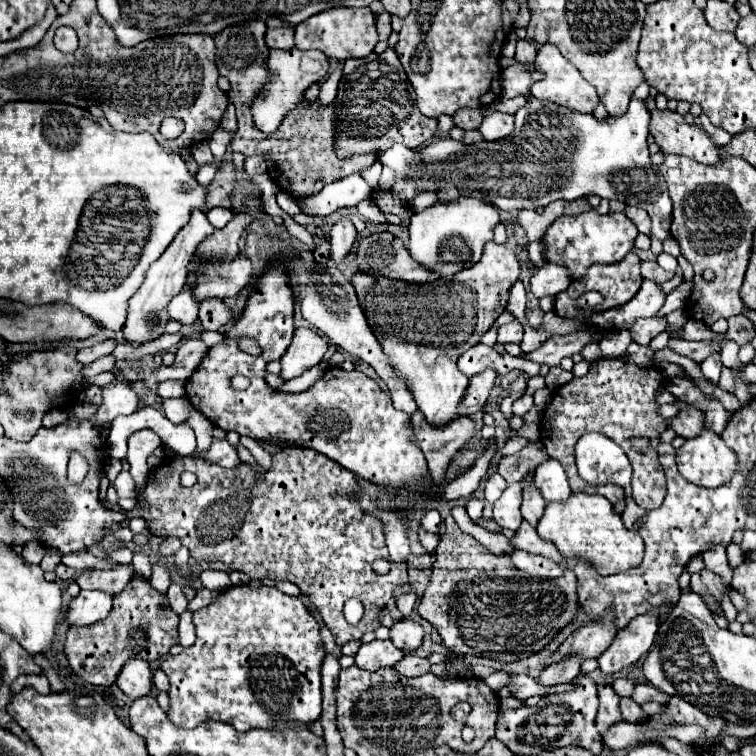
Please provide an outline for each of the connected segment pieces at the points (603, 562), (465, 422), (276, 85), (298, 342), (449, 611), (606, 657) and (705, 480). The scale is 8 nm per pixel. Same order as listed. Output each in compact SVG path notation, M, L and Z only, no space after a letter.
M572 494L566 502L550 502L536 526L538 534L556 544L562 556L580 556L592 562L602 574L616 574L634 568L642 562L644 542L642 538L628 530L614 512L614 506L600 494Z
M416 410L410 420L414 426L414 440L428 460L434 482L440 484L452 456L476 436L476 422L468 416L460 416L454 424L446 424L446 428L430 428L420 410Z
M270 50L268 70L272 80L268 80L262 98L258 98L252 106L254 122L262 132L274 132L278 128L278 122L282 122L282 116L302 98L306 88L316 80L320 82L328 74L328 58L316 50Z
M296 328L292 342L284 356L280 358L280 378L292 380L296 376L302 376L306 370L316 366L328 350L326 338L316 334L310 328Z
M446 516L444 520L444 534L434 550L434 556L436 562L432 566L432 578L420 598L418 614L438 630L442 644L446 644L446 648L454 654L474 654L498 662L522 660L542 650L552 636L576 616L578 598L574 572L564 570L560 578L528 578L514 568L508 558L490 554L474 536L462 532L452 516Z
M652 606L646 614L632 618L630 624L624 630L620 630L620 634L608 646L608 650L598 658L598 668L604 674L612 676L614 672L628 668L632 662L644 656L654 642L660 612L662 606Z
M708 428L676 450L676 462L686 480L706 488L726 484L740 464L738 454L726 446L722 436Z

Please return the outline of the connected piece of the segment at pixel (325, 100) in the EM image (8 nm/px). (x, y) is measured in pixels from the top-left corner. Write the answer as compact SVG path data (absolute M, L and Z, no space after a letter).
M342 62L336 64L336 68L330 72L328 80L320 86L320 104L326 106L336 98L336 90L338 90L338 82L342 78Z

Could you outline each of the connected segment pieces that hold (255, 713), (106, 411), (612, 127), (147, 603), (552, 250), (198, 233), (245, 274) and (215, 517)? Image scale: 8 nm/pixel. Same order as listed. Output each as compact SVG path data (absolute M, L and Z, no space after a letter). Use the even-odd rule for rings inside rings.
M232 586L226 592L222 592L222 596L206 606L194 612L194 624L196 624L196 642L190 648L184 648L180 654L172 656L168 654L160 668L164 670L164 674L170 680L170 690L168 690L168 698L170 698L170 710L168 710L168 718L172 720L172 724L180 726L180 728L194 728L198 726L202 720L208 718L216 718L222 722L232 722L232 726L236 730L252 730L252 728L278 728L278 726L294 726L294 724L312 724L320 718L322 712L322 694L320 694L320 666L322 666L322 652L324 652L324 644L320 638L320 624L318 620L308 612L306 604L302 602L302 598L298 596L288 596L278 592L276 588L258 588L252 590L248 586Z
M114 380L108 386L102 388L102 406L96 412L96 422L98 422L98 430L108 432L110 430L110 422L120 416L120 414L132 414L138 408L138 396L132 390L130 384L122 382L122 380Z
M528 96L528 102L524 108L516 112L516 124L510 136L494 140L494 142L474 142L464 144L452 138L440 138L438 142L414 150L406 148L404 144L394 144L388 148L380 162L382 166L394 170L396 182L392 186L392 192L410 206L418 192L430 190L438 192L442 186L456 186L458 190L464 190L464 194L476 192L480 200L488 198L490 204L498 210L534 210L538 206L546 206L554 200L578 200L588 194L598 194L600 198L608 200L622 200L632 206L644 208L652 218L652 238L658 238L664 242L670 238L670 224L672 224L672 200L668 196L666 182L662 180L662 174L658 166L652 166L650 154L648 154L648 128L650 128L650 110L646 108L644 100L630 100L628 112L620 118L608 118L606 122L598 122L592 114L580 114L562 106L556 106L546 100L538 100L534 96Z
M134 574L126 588L114 596L114 606L108 618L68 630L64 652L74 674L90 684L110 686L116 682L122 664L128 658L138 656L152 662L168 654L168 650L178 644L178 614L170 606L164 606L164 602L166 596L160 594L146 576Z
M594 208L578 214L578 216L560 216L554 220L554 224L546 230L544 234L544 244L546 244L546 260L556 262L556 264L566 264L570 268L572 278L582 278L586 268L602 262L602 264L612 264L620 262L632 248L634 240L638 236L636 224L630 222L630 218L622 212L608 212L608 214L598 214ZM554 232L560 232L562 244L554 244Z
M194 210L190 222L186 224L186 228L182 228L182 232L178 232L178 236L166 248L166 252L154 264L150 264L142 286L134 292L134 296L128 302L128 318L126 318L126 324L124 324L124 330L122 330L126 340L130 340L130 342L148 342L148 340L154 340L154 338L162 336L164 324L168 322L166 316L164 316L166 304L184 288L188 266L192 262L196 246L204 238L208 238L212 232L214 232L214 228L208 224L204 212Z
M236 256L230 264L210 264L202 268L192 292L202 302L204 298L228 298L240 294L252 280L252 264L244 256Z
M286 446L272 454L272 468L256 474L250 464L242 462L238 468L226 470L216 464L208 464L202 458L166 460L158 470L150 470L146 484L146 508L134 506L126 512L128 518L142 516L150 522L152 534L162 538L178 536L196 560L222 562L228 570L244 572L248 578L288 580L300 588L304 596L318 608L324 624L330 628L336 646L344 646L348 640L358 640L366 632L380 626L378 610L392 598L392 590L398 584L408 582L408 572L402 566L392 566L388 574L372 570L372 562L378 558L388 560L384 524L372 512L366 512L358 504L358 482L352 472L342 468L328 456L300 446ZM182 472L194 472L198 482L192 488L180 484ZM358 598L364 604L364 616L358 624L350 626L344 620L342 606L346 600Z

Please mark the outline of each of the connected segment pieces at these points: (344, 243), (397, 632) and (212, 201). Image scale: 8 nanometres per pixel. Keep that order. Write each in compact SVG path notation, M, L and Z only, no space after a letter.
M342 218L340 222L336 222L334 226L332 226L332 232L330 232L330 246L332 246L332 258L336 260L336 262L340 262L348 252L350 252L350 248L352 248L352 244L354 244L354 240L356 240L356 228L354 228L354 224L348 220L348 218Z
M396 620L390 626L390 640L392 640L392 644L398 646L400 650L404 650L404 652L418 648L422 638L424 638L424 630L414 620Z
M222 162L218 166L218 172L216 172L216 178L210 182L208 186L208 194L206 194L206 202L208 202L208 208L212 206L226 206L226 208L232 208L232 188L234 188L234 182L236 182L236 176L234 176L234 166L232 162Z

